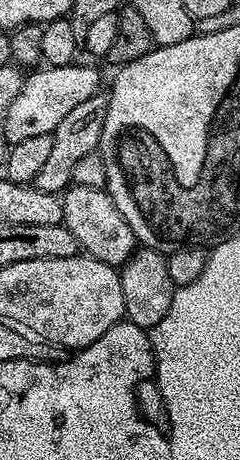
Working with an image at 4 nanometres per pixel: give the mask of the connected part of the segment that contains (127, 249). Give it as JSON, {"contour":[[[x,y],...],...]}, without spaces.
{"contour":[[[72,184],[62,194],[64,204],[63,225],[70,228],[70,236],[78,240],[81,251],[94,260],[102,260],[102,264],[120,268],[130,261],[138,249],[138,243],[130,224],[126,224],[126,216],[118,212],[114,200],[107,189],[86,188]]]}

